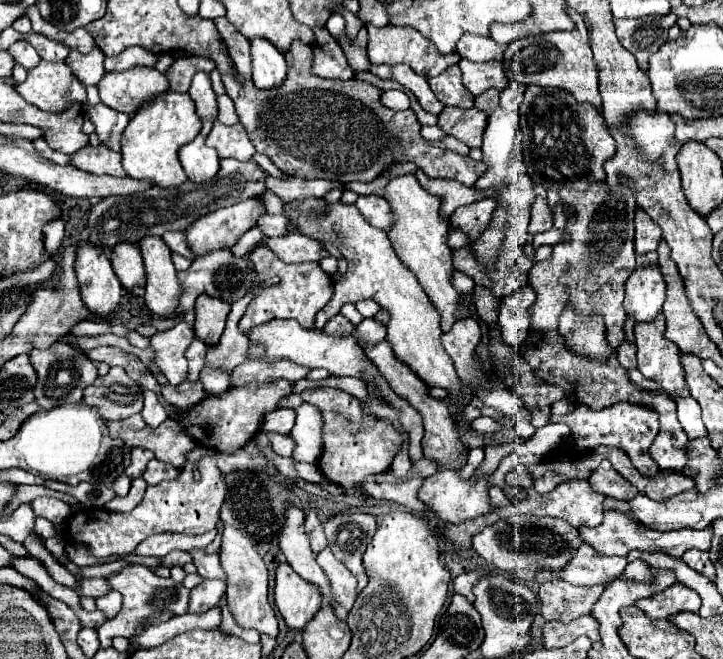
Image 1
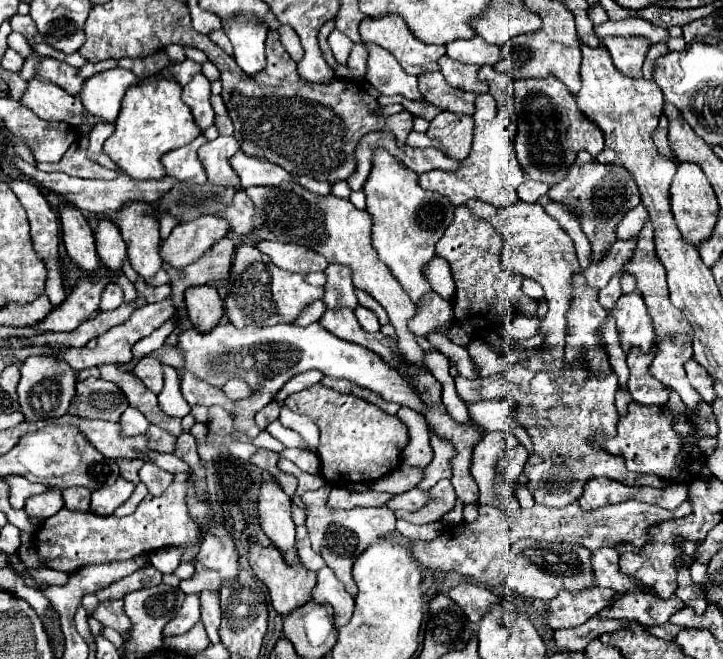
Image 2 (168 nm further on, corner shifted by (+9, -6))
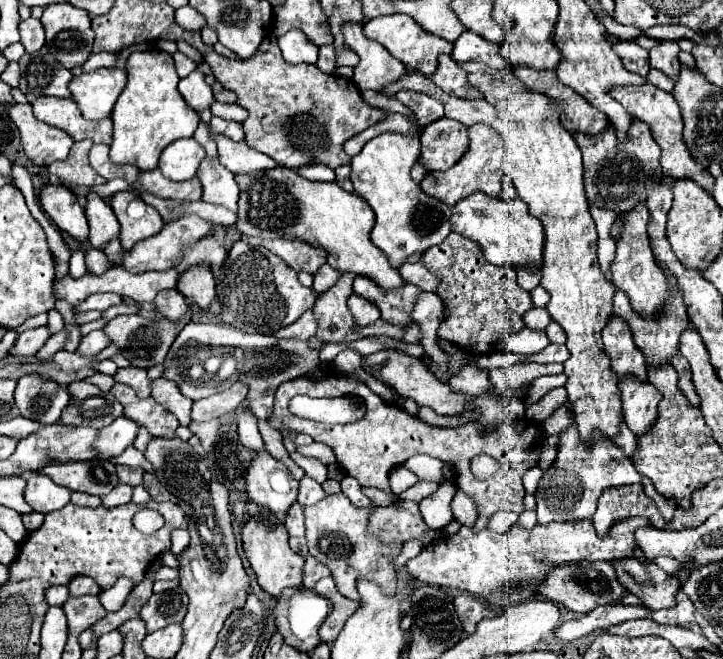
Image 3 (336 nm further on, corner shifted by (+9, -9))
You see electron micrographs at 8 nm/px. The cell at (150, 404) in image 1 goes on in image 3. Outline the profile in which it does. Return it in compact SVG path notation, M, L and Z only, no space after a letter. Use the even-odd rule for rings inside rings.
M119 417L109 427L103 427L93 443L93 449L97 451L99 459L111 459L121 455L125 447L133 445L137 429L139 425L127 417Z

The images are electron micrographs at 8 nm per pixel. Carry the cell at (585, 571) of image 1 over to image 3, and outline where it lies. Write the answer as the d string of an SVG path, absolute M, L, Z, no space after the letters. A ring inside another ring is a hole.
M635 557L613 561L617 577L623 587L629 587L629 593L637 595L643 605L651 611L675 607L675 595L681 589L679 577L669 577L661 567L641 565Z

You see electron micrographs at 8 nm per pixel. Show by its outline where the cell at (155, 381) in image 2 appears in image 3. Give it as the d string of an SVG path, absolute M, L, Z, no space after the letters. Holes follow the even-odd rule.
M123 367L123 369L117 369L117 373L113 375L113 379L119 381L119 383L125 383L129 387L133 387L135 393L137 393L137 397L141 397L141 399L149 397L149 393L151 393L151 387L149 387L151 383L149 383L147 373L143 369Z

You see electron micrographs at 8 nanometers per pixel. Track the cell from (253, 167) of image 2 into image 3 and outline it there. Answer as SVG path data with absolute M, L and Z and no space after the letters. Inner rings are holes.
M211 133L211 137L219 149L219 163L233 173L249 173L277 167L277 163L269 155L251 149L245 141L233 141L221 133Z

